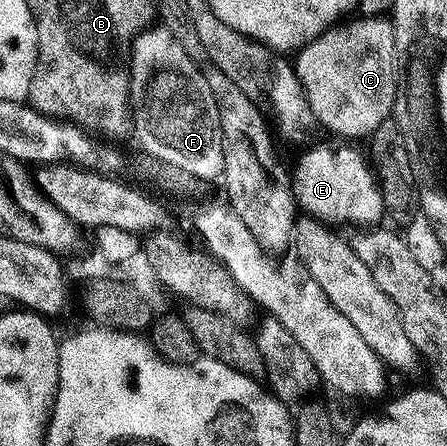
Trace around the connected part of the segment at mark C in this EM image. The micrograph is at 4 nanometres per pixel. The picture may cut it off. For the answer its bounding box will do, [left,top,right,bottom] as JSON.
[295,17,399,141]

